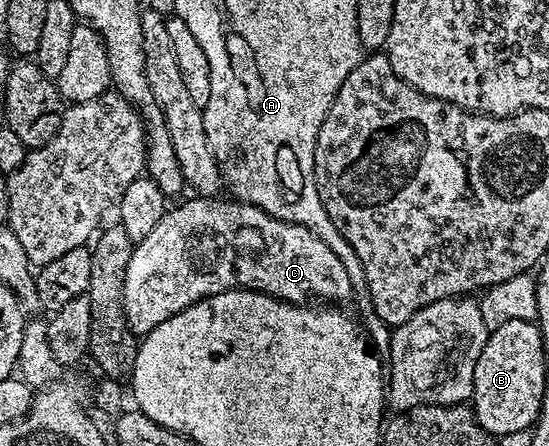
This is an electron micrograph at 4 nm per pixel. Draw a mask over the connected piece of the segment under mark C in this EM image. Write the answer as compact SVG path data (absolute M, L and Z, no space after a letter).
M190 196L177 207L166 209L163 220L155 224L154 230L139 240L127 263L127 277L123 283L123 312L131 332L138 336L150 334L163 320L171 320L179 312L191 308L201 298L210 298L228 290L258 290L282 302L305 304L309 298L322 298L325 304L345 304L355 287L347 268L307 228L294 222L284 222L249 202L228 200L221 202L218 197L202 198Z

